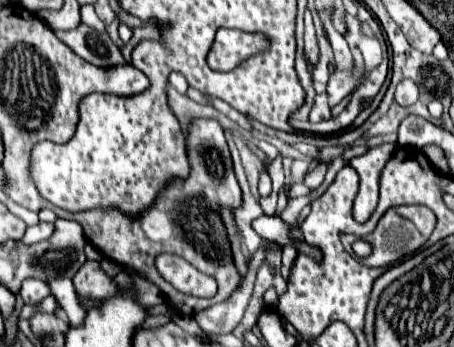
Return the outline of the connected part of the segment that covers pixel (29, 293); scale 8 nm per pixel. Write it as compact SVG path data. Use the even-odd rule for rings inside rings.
M27 279L21 287L21 297L27 305L37 305L43 299L43 293L49 293L49 287L41 279Z

